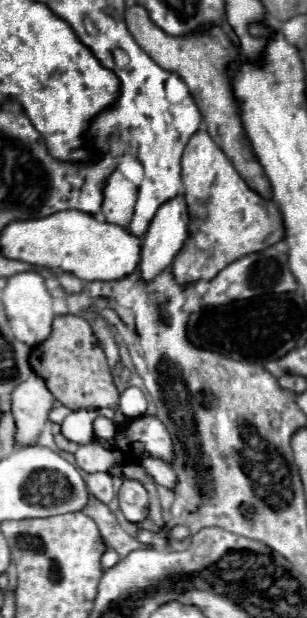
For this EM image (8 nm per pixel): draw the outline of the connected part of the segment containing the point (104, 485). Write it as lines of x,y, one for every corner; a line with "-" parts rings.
95,472
95,474
83,474
89,492
103,504
109,504
113,498
113,482
107,472

